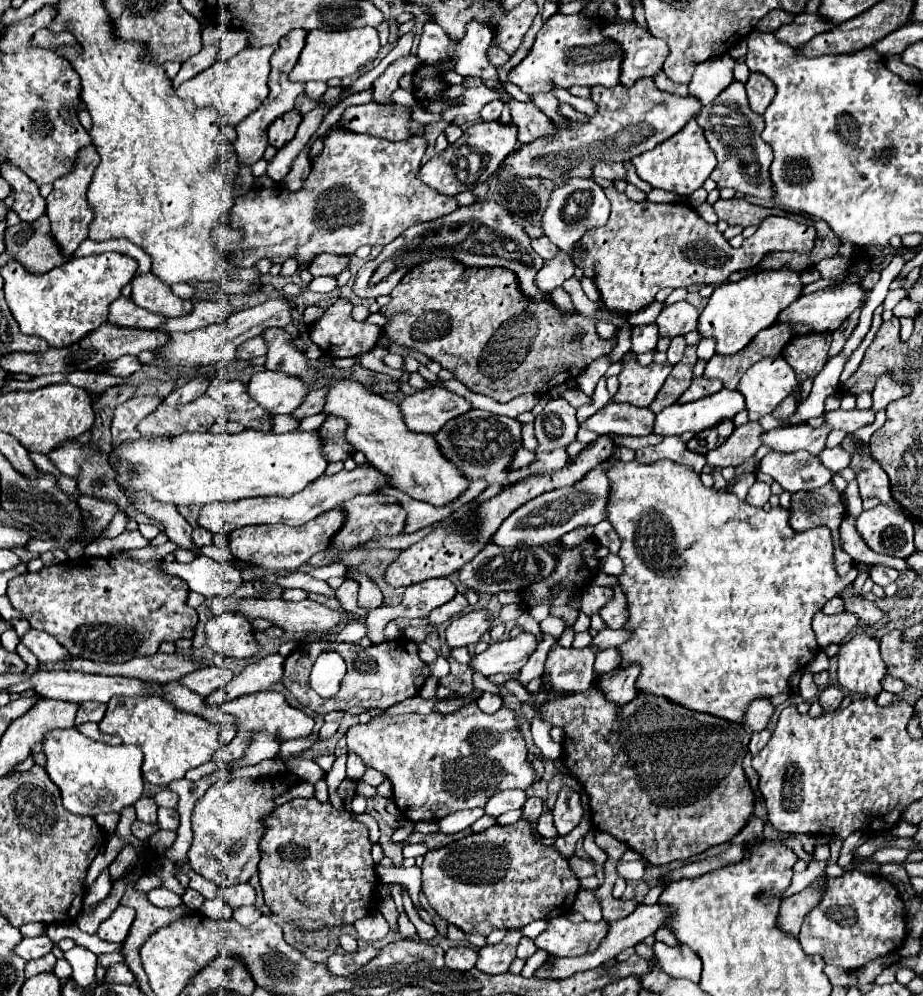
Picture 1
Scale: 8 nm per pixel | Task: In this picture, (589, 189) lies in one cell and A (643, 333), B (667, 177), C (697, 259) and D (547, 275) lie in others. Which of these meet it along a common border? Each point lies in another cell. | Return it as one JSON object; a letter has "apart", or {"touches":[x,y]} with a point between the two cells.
{"A":"apart","B":"apart","C":{"touches":[595,227]},"D":{"touches":[566,253]}}

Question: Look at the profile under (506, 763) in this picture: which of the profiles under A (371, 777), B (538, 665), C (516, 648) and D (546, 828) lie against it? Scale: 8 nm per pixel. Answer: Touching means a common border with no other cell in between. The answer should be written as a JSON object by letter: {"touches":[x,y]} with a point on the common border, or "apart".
{"A":{"touches":[378,770]},"B":"apart","C":"apart","D":"apart"}

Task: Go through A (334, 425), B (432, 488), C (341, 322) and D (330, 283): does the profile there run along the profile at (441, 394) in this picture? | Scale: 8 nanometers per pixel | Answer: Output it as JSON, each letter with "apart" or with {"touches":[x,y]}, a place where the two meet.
{"A":"apart","B":{"touches":[408,426]},"C":"apart","D":"apart"}

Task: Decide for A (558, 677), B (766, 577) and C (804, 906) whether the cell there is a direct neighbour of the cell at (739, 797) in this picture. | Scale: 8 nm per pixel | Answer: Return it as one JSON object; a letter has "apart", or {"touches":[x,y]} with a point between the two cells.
{"A":{"touches":[571,692]},"B":{"touches":[689,708]},"C":"apart"}

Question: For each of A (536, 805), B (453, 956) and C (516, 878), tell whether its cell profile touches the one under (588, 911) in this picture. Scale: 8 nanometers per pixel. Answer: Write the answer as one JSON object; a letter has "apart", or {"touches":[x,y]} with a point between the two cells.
{"A":"apart","B":"apart","C":{"touches":[575,898]}}

